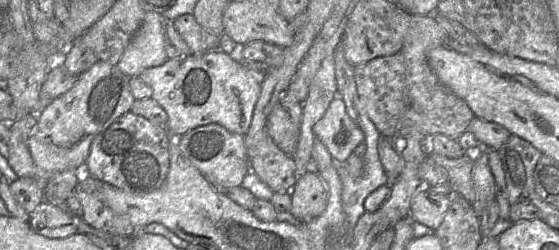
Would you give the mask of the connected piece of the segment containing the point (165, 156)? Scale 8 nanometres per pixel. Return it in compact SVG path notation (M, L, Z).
M129 111L112 122L92 140L83 173L126 191L153 192L162 187L169 172L169 146L172 138L174 137L171 136L166 126L154 124Z

